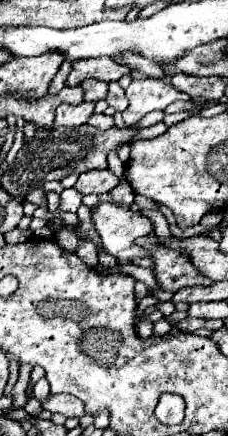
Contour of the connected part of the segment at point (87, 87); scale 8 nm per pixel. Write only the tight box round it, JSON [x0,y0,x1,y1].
[80,79,108,101]

